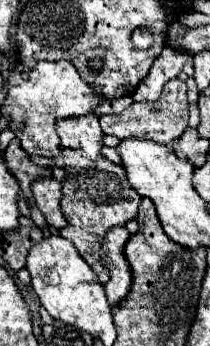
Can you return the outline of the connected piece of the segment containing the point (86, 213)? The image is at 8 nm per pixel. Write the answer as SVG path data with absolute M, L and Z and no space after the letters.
M66 149L64 157L66 157L66 165L64 165L66 177L62 181L60 209L66 215L68 225L64 229L60 229L60 235L70 239L76 245L82 259L92 267L98 281L104 285L110 277L108 277L108 271L100 263L102 237L112 227L124 225L128 219L136 217L140 195L128 187L126 171L122 171L120 165L116 165L104 157L92 161L70 149Z

